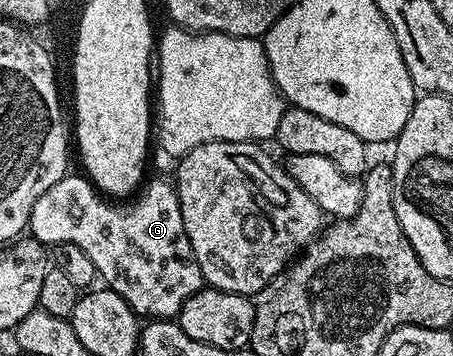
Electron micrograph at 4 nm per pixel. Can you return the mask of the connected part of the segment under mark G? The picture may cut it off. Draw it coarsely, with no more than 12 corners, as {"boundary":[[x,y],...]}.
{"boundary":[[71,172],[34,238],[77,244],[135,315],[204,289],[174,181],[112,204]]}

